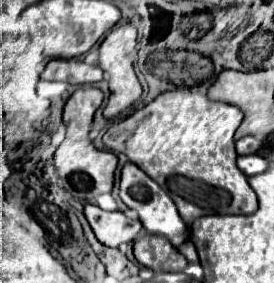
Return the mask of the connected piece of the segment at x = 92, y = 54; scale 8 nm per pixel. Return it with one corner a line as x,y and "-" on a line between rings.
108,31
103,37
100,37
98,42
95,43
84,55
70,59
80,59
80,61
84,61
86,65
98,65
98,67
100,67
100,51
98,51
98,49
100,49
100,43
106,39
106,35
108,35
108,33
110,33
110,31

